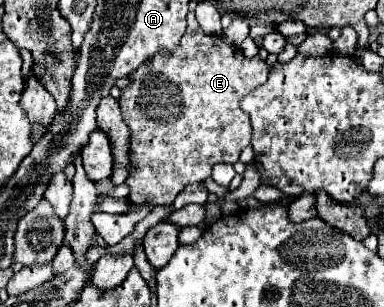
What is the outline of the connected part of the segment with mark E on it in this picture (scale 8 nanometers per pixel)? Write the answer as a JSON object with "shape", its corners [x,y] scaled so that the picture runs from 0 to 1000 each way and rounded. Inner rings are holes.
{"shape":[[[487,94],[471,140],[451,173],[404,173],[393,199],[378,199],[352,238],[336,244],[336,277],[315,290],[320,394],[341,420],[336,446],[336,655],[357,668],[445,668],[461,629],[497,603],[529,596],[549,577],[549,550],[565,531],[612,531],[622,498],[654,459],[654,407],[643,368],[622,349],[622,329],[654,303],[654,290],[695,264],[701,218],[680,186],[638,186],[612,147],[591,147],[570,114],[539,114],[523,94]]]}

